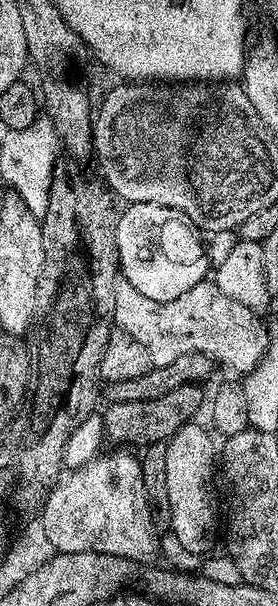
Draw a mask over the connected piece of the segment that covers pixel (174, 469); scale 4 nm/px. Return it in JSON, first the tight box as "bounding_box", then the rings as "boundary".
{"bounding_box":[164,422,216,557],"boundary":[[[198,422],[185,424],[183,428],[178,429],[178,433],[165,441],[165,446],[164,470],[168,477],[168,506],[172,510],[170,532],[180,538],[180,546],[184,546],[184,550],[201,557],[211,551],[210,539],[214,536],[214,504],[210,501],[210,491],[216,488],[216,446],[214,450],[209,434]]]}

